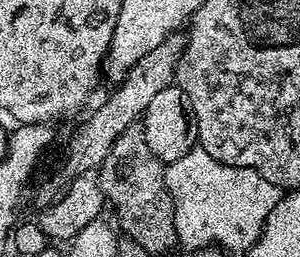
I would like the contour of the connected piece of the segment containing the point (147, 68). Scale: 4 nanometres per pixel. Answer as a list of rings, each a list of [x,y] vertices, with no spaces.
[[[182,33],[170,35],[126,72],[125,78],[114,87],[116,89],[106,98],[105,102],[101,103],[72,134],[67,146],[67,159],[64,160],[57,176],[58,183],[69,185],[75,182],[81,174],[98,171],[115,140],[142,119],[142,114],[148,108],[154,95],[160,90],[172,87],[177,62],[183,53],[185,44],[186,37]]]

